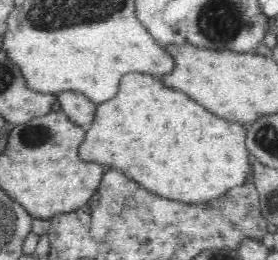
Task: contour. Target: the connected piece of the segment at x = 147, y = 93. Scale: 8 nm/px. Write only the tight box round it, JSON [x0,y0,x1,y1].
[78,73,251,204]

